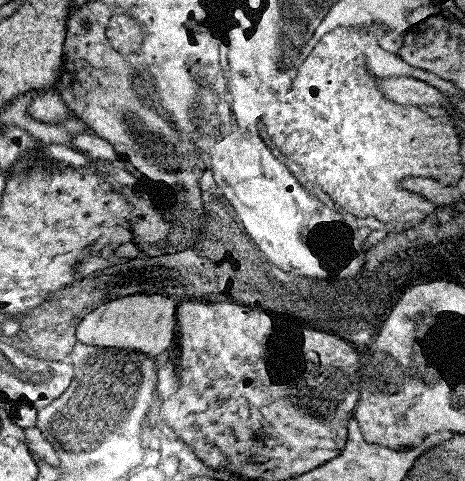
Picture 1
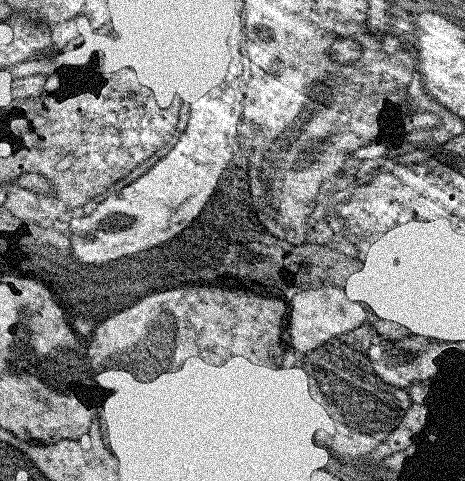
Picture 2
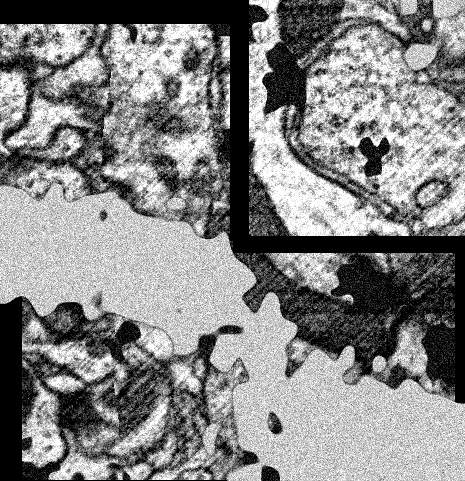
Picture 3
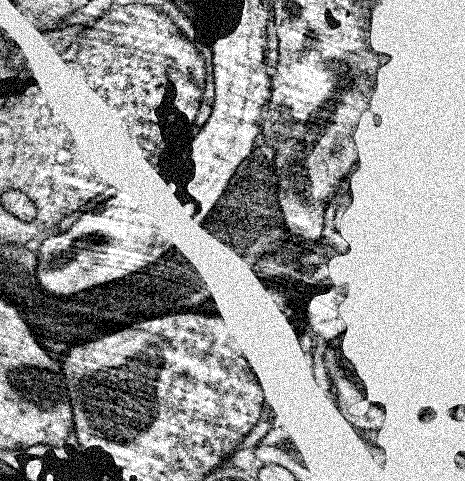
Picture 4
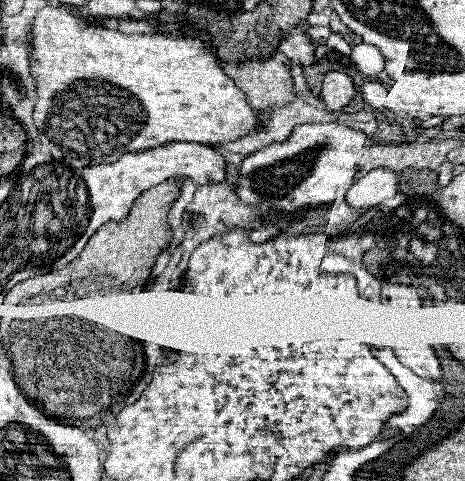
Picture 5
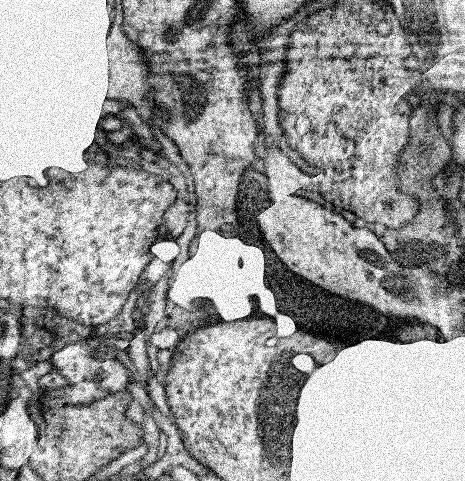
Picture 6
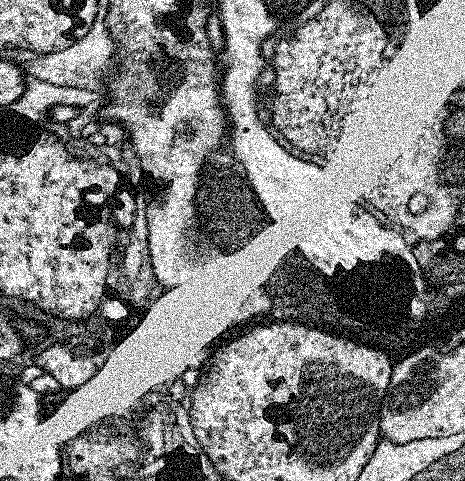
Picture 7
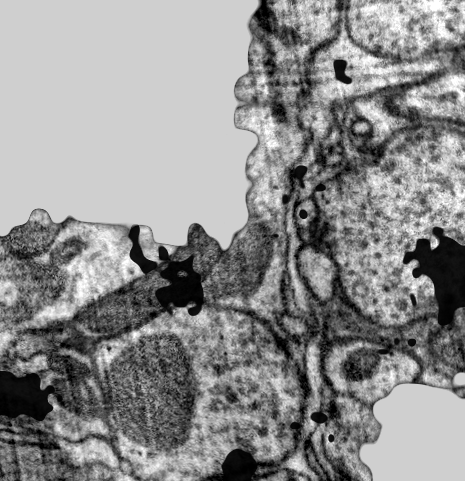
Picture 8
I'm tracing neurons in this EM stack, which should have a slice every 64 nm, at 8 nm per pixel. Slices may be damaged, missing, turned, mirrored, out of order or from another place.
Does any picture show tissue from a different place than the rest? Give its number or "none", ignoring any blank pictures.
5

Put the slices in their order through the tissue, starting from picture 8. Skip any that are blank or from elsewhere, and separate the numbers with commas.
8, 6, 7, 3, 4, 2, 1

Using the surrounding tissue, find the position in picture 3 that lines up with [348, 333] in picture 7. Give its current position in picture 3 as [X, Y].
[319, 340]

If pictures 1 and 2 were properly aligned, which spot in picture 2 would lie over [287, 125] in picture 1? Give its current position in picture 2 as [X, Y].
[160, 115]

